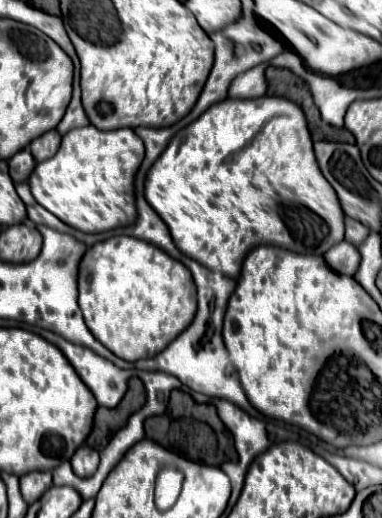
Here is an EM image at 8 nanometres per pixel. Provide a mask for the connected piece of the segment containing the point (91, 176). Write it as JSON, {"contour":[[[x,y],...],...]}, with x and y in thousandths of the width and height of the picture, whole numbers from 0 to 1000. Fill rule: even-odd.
{"contour":[[[220,243],[220,247],[194,247],[162,266],[157,290],[131,305],[105,317],[94,317],[73,355],[84,367],[84,378],[105,398],[115,398],[126,409],[152,417],[168,432],[230,448],[230,452],[257,452],[257,448],[283,448],[314,436],[340,436],[356,429],[356,394],[351,394],[351,340],[377,309],[377,278],[356,263],[346,247],[314,247],[293,255],[267,255],[246,243]]]}

